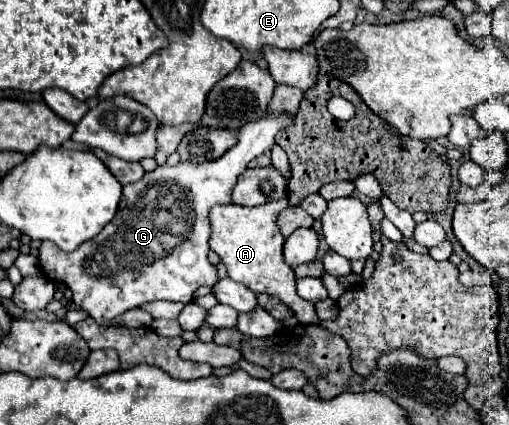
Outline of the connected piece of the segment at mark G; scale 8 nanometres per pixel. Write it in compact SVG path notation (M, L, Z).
M290 114L252 122L238 130L238 144L222 158L204 164L164 164L148 172L142 180L124 186L118 214L96 238L86 240L74 252L64 252L48 240L40 244L38 262L42 274L52 282L64 282L72 290L74 304L88 310L98 324L138 308L144 302L192 302L200 286L212 286L218 280L216 268L208 262L210 208L230 204L232 188L248 162L270 152L276 132L290 122Z

